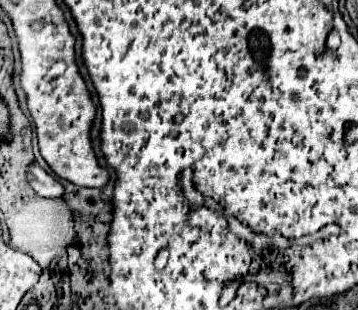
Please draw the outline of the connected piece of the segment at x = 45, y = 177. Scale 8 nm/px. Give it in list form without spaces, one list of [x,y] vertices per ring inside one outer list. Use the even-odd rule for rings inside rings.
[[[33,164],[29,168],[29,184],[33,186],[33,190],[43,196],[43,198],[63,198],[65,196],[65,188],[59,180],[55,180],[53,176],[49,176],[41,166]]]

